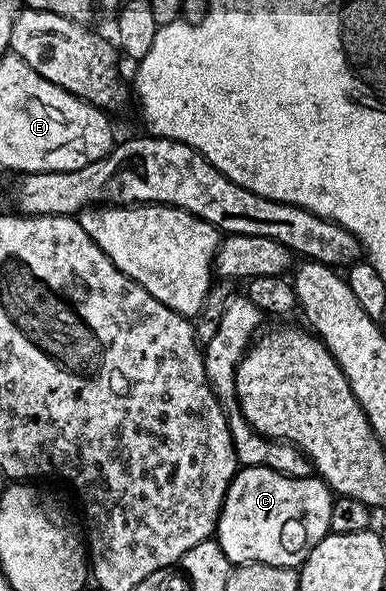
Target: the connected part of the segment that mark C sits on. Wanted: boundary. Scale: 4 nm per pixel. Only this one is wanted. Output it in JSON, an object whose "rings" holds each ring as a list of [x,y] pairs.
{"rings":[[[246,465],[238,468],[229,490],[225,492],[225,501],[221,504],[221,514],[217,517],[215,539],[223,547],[230,566],[249,565],[253,561],[268,565],[282,565],[288,569],[300,567],[307,555],[329,534],[331,507],[334,492],[321,480],[320,476],[288,477],[286,473],[275,471],[271,467]]]}

